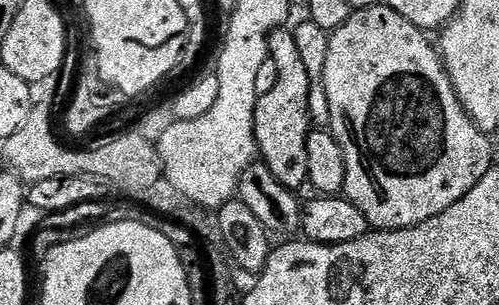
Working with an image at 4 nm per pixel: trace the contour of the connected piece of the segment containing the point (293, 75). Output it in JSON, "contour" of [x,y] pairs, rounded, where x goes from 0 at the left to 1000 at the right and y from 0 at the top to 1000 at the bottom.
{"contour":[[[555,95],[543,111],[539,134],[539,190],[555,200],[555,266],[547,295],[519,315],[511,348],[511,479],[517,518],[571,607],[579,623],[597,630],[617,610],[619,515],[615,511],[615,452],[623,433],[623,387],[619,384],[619,236],[603,200],[603,170],[595,164],[595,134],[589,111],[575,95]]]}

